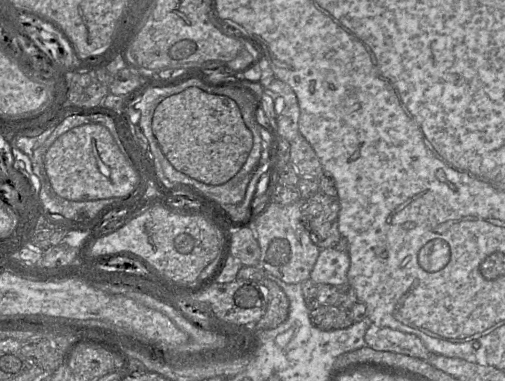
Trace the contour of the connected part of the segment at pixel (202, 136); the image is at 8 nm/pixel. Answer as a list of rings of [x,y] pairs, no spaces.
[[[190,87],[163,99],[152,116],[153,134],[170,164],[207,185],[221,185],[242,168],[253,147],[253,136],[231,98]]]

